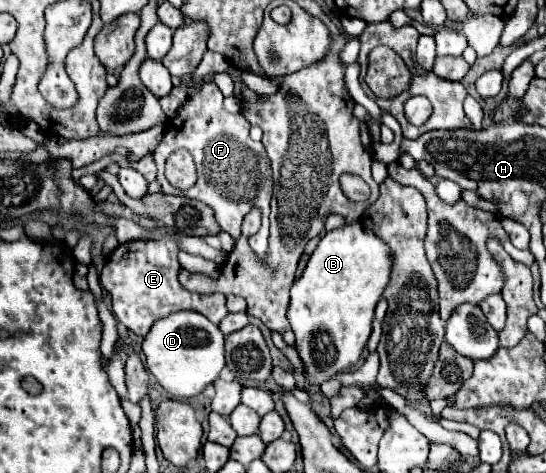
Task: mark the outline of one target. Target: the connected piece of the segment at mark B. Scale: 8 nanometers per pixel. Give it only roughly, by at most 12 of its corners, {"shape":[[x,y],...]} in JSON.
{"shape":[[360,223],[328,231],[290,289],[310,385],[356,365],[392,271]]}

